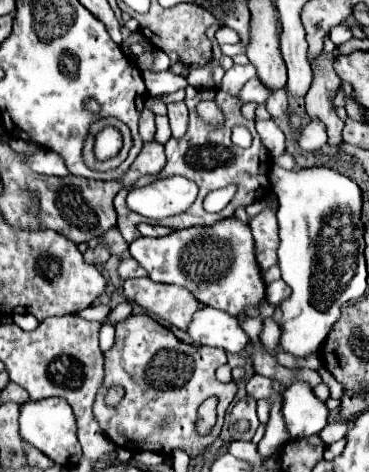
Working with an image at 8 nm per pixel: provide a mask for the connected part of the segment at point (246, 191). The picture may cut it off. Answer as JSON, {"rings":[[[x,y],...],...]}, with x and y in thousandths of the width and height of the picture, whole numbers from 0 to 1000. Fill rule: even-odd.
{"rings":[[[507,182],[507,203],[501,203],[501,220],[512,229],[512,275],[501,280],[496,292],[463,292],[453,305],[447,305],[447,326],[453,326],[453,352],[442,356],[436,364],[436,377],[442,373],[469,373],[469,369],[496,369],[501,377],[523,381],[534,394],[539,394],[539,415],[534,424],[523,428],[523,436],[512,445],[501,445],[496,453],[480,453],[480,458],[458,458],[458,462],[442,462],[431,470],[417,468],[382,453],[366,453],[355,449],[341,432],[341,417],[352,407],[352,398],[333,398],[317,415],[312,415],[312,445],[317,445],[317,475],[328,479],[328,496],[333,504],[352,517],[366,504],[379,500],[371,487],[371,475],[385,470],[463,479],[463,483],[512,483],[512,479],[572,479],[583,470],[599,470],[621,458],[637,453],[637,445],[648,436],[675,436],[686,428],[696,428],[713,407],[729,407],[729,322],[724,314],[713,309],[702,284],[691,280],[691,267],[686,258],[675,258],[659,242],[653,242],[653,220],[637,203],[593,191],[593,186],[577,186],[577,191],[534,191],[523,182]],[[545,212],[577,212],[604,246],[610,246],[610,258],[599,267],[566,267],[556,263],[539,246],[534,246],[534,233],[528,225],[545,216]],[[637,263],[659,263],[680,275],[686,284],[686,305],[680,314],[648,314],[626,301],[626,271]],[[621,390],[637,390],[642,394],[642,407],[637,407],[637,419],[621,428],[615,441],[604,441],[593,453],[566,453],[550,445],[550,419],[572,407],[572,403],[588,403],[588,398],[604,398],[604,394],[621,394]]]}

